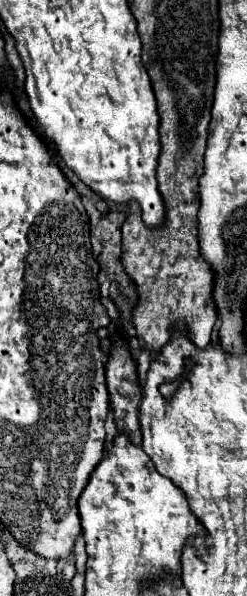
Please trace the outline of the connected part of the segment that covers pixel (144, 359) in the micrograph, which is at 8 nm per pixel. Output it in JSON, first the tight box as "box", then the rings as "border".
{"box":[138,350,152,386],"border":[[[142,350],[142,354],[138,356],[138,378],[140,378],[140,386],[144,386],[144,382],[146,382],[150,360],[152,360],[150,358],[150,352],[148,350]]]}

